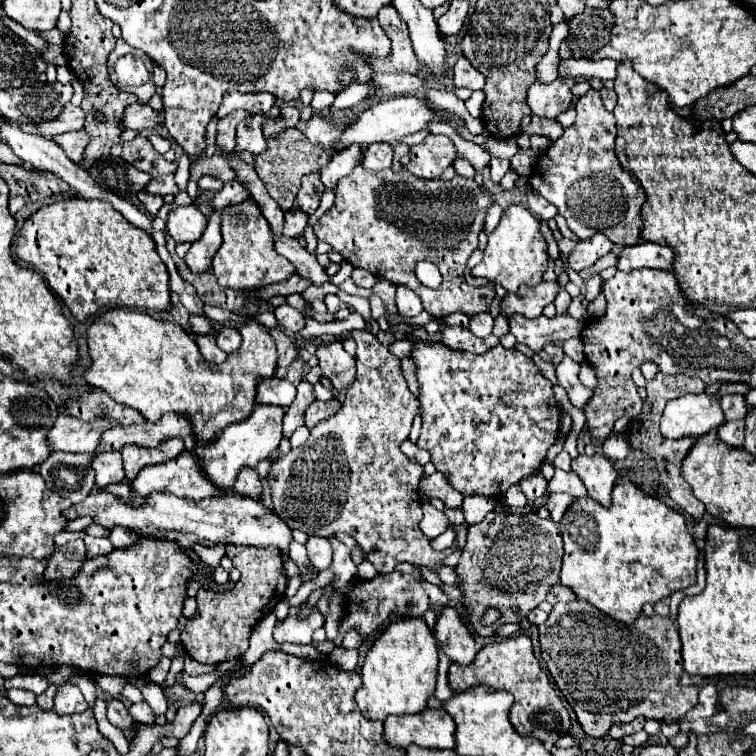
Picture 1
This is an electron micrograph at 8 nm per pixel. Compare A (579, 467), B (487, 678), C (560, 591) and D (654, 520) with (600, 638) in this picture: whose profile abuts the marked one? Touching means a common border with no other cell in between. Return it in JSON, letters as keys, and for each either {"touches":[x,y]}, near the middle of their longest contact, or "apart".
{"A":"apart","B":{"touches":[550,678]},"C":{"touches":[564,601]},"D":{"touches":[606,613]}}

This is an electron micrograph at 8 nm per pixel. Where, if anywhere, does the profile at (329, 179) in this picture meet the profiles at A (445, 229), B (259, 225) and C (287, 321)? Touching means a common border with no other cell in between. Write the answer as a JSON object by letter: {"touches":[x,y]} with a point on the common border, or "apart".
{"A":{"touches":[345,176]},"B":"apart","C":"apart"}

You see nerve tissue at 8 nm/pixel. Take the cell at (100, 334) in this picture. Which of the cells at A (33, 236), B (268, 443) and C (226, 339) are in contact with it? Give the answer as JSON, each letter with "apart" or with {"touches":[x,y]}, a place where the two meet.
{"A":{"touches":[117,307]},"B":{"touches":[227,426]},"C":{"touches":[239,344]}}

